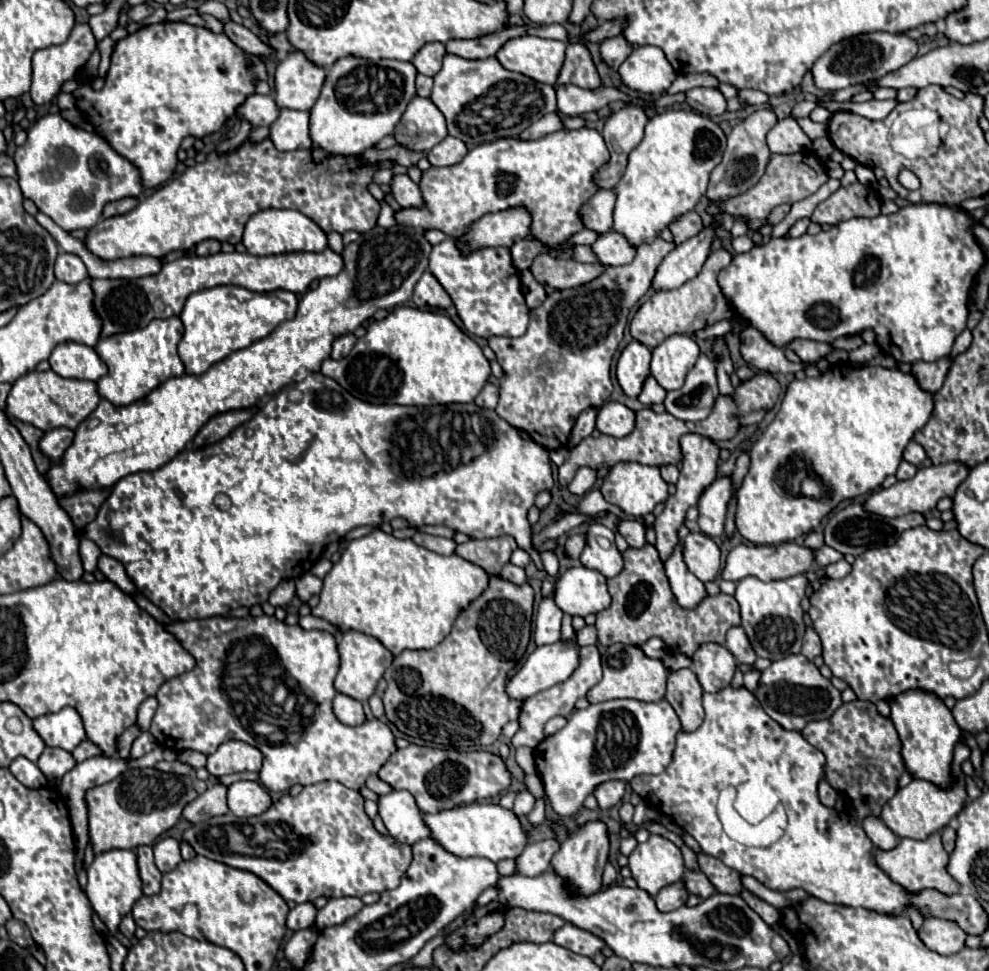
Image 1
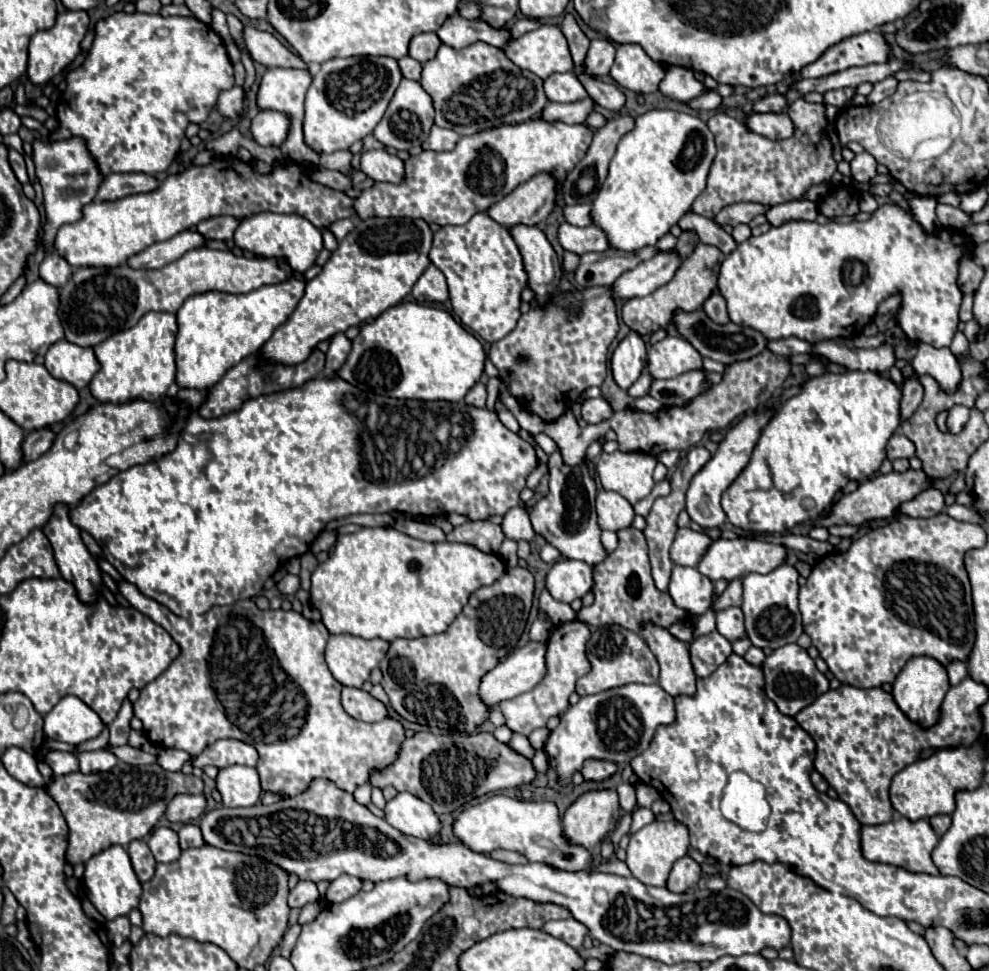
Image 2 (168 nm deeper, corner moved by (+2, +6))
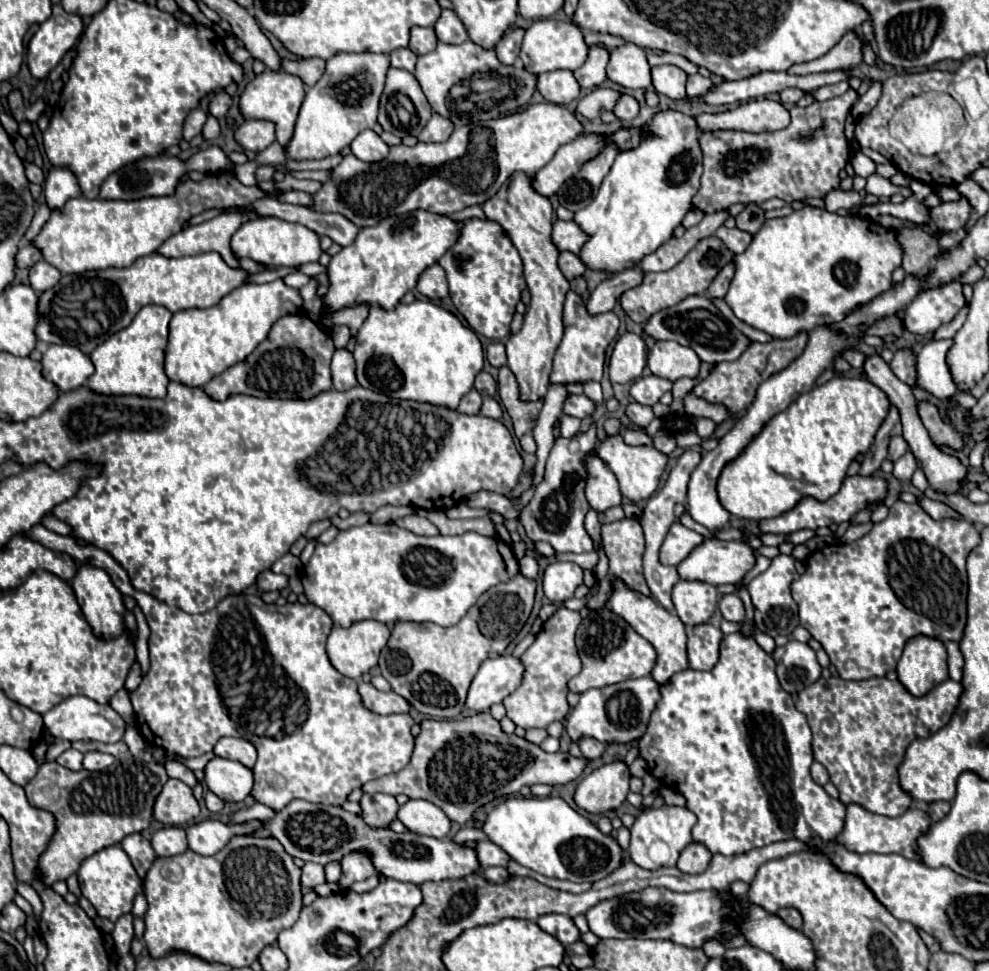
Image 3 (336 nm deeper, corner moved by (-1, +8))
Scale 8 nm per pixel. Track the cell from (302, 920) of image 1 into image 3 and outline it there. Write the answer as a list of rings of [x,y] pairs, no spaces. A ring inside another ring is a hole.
[[[306,862],[304,868],[302,868],[302,886],[304,888],[314,888],[318,884],[324,884],[324,866],[320,864],[312,864],[312,862]]]

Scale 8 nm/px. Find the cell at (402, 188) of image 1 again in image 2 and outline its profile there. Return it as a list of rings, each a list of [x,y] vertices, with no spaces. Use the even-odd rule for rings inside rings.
[[[363,150],[359,168],[369,178],[379,182],[397,184],[403,178],[403,162],[395,154],[389,154],[387,150]]]

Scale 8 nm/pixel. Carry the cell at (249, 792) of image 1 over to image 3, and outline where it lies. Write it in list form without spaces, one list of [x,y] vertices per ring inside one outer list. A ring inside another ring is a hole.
[[[214,758],[204,770],[208,788],[224,802],[244,802],[254,786],[254,774],[240,762]]]

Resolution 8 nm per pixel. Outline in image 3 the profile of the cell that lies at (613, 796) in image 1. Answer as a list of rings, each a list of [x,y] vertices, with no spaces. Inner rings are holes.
[[[580,740],[578,746],[586,760],[598,760],[606,752],[606,744],[600,744],[598,740]]]

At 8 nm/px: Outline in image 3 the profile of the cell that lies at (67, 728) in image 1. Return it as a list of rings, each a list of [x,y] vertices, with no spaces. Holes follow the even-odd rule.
[[[70,696],[62,700],[58,706],[48,710],[44,714],[44,726],[54,738],[62,740],[96,740],[96,742],[118,742],[122,740],[124,734],[124,720],[108,706],[108,704],[98,704],[94,700],[88,700],[86,696]]]

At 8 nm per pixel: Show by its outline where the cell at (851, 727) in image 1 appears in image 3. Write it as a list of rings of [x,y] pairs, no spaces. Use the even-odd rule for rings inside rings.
[[[834,676],[828,680],[820,678],[816,684],[804,688],[804,692],[798,694],[796,708],[808,718],[808,724],[810,724],[812,734],[814,734],[814,742],[812,742],[814,760],[820,762],[828,770],[830,780],[834,782],[834,786],[838,788],[838,792],[842,796],[840,800],[844,804],[858,804],[858,806],[862,806],[874,814],[894,818],[894,816],[904,814],[912,804],[912,798],[898,784],[898,764],[904,758],[906,748],[916,738],[932,736],[934,732],[944,728],[952,720],[962,692],[964,692],[964,686],[960,682],[944,680],[942,684],[932,688],[926,696],[914,698],[908,694],[908,690],[898,680],[868,678],[868,680],[854,682],[854,680],[842,680],[842,678]],[[828,718],[836,720],[840,726],[836,736],[824,736],[820,732],[820,724]]]

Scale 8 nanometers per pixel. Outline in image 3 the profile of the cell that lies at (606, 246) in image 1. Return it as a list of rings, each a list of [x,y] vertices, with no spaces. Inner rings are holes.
[[[572,220],[572,222],[554,222],[552,230],[552,240],[558,250],[568,250],[574,254],[580,254],[582,246],[590,240],[590,236]]]

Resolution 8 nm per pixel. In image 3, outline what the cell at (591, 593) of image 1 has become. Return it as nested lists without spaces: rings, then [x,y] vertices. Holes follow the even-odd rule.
[[[552,562],[544,572],[544,594],[550,602],[562,604],[582,584],[584,570],[574,562]]]

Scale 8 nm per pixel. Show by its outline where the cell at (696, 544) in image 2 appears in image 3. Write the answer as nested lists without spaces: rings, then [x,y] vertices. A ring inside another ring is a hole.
[[[674,522],[660,548],[660,562],[678,566],[680,560],[684,560],[688,556],[688,552],[692,552],[692,548],[700,546],[702,542],[704,542],[704,536],[682,526],[680,522]]]

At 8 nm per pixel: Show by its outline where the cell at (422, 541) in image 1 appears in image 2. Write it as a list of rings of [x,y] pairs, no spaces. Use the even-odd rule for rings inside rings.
[[[397,520],[395,528],[403,534],[409,534],[413,538],[425,540],[425,542],[445,542],[445,534],[441,528],[427,524],[427,522],[415,522],[415,520]]]

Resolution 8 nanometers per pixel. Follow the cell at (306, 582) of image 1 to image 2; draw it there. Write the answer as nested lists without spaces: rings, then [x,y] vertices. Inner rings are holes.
[[[285,574],[285,576],[277,582],[277,590],[279,590],[281,594],[285,594],[285,596],[295,594],[299,588],[301,588],[299,576],[295,576],[295,574]]]

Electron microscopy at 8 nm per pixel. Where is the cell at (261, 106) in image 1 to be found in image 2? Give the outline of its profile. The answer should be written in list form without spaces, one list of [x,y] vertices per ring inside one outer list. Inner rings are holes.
[[[233,86],[225,92],[221,92],[219,100],[217,100],[217,110],[221,116],[235,120],[243,110],[243,88]]]

